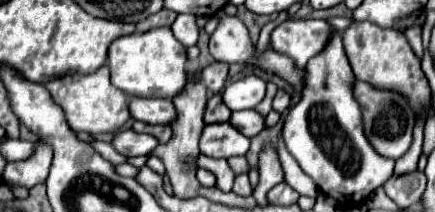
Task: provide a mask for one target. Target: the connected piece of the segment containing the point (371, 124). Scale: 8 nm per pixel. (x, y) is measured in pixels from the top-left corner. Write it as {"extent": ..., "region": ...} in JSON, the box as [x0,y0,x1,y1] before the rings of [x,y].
{"extent":[353,80,415,158],"region":[[[361,80],[353,82],[353,96],[361,106],[363,112],[363,132],[369,140],[369,144],[387,158],[401,158],[411,142],[413,142],[413,126],[415,126],[415,112],[409,104],[409,100],[399,94],[399,92],[391,92],[391,90],[379,90],[373,84],[365,84]]]}

